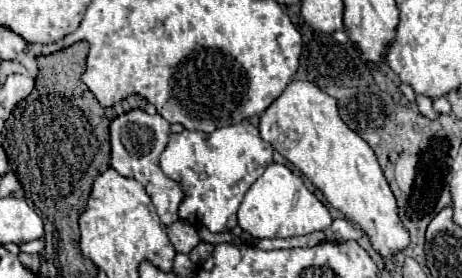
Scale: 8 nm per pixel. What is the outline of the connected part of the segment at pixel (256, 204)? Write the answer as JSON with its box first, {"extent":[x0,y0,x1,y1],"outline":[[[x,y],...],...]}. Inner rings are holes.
{"extent":[238,164,332,238],"outline":[[[270,164],[246,192],[238,208],[238,224],[254,238],[290,238],[326,230],[332,224],[332,218],[326,206],[306,188],[300,176],[284,164]]]}

